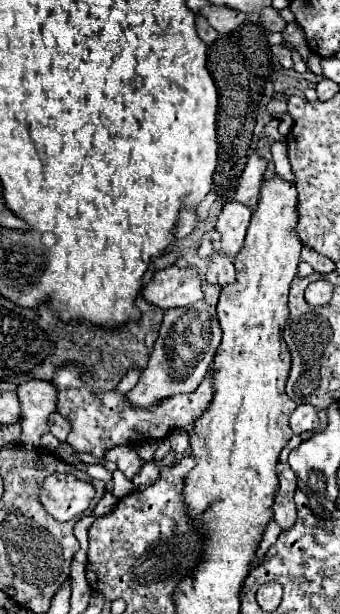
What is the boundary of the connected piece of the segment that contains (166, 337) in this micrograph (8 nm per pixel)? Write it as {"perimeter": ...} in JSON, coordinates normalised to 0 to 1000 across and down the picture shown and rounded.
{"perimeter":[[[600,461],[594,474],[600,474],[600,487],[582,493],[588,497],[582,507],[494,503],[482,510],[471,546],[441,578],[435,598],[412,607],[412,621],[400,624],[400,630],[371,640],[371,653],[388,663],[447,666],[471,653],[482,653],[482,647],[506,647],[524,640],[571,640],[588,621],[600,617],[600,611],[612,607],[612,594],[629,585],[629,575],[647,562],[647,542],[653,542],[635,516],[647,467]]]}

